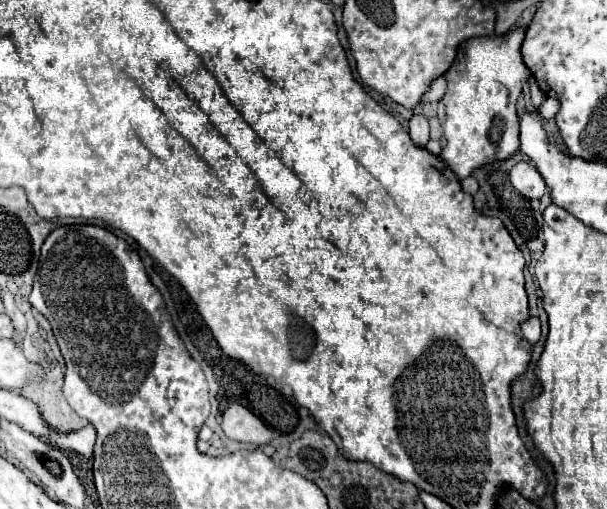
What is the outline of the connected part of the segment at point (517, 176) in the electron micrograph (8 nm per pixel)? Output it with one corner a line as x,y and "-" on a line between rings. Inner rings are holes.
524,161
514,165
514,169
510,171
510,181
512,181
514,189
520,195
524,195
526,199
540,199
547,190
546,183
544,183
542,175
538,173
538,169

